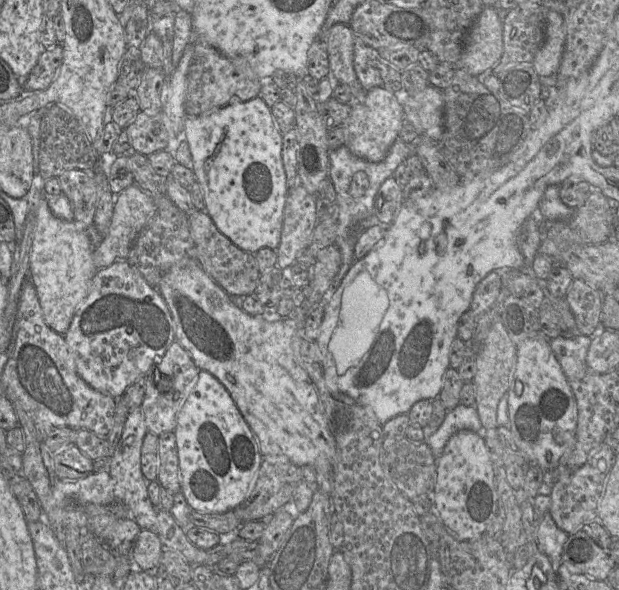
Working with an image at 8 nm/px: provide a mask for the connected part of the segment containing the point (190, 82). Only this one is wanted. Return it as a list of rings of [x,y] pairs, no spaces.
[[[196,38],[187,73],[186,115],[199,116],[214,112],[229,103],[251,100],[259,96],[262,82],[245,60],[231,59]]]

